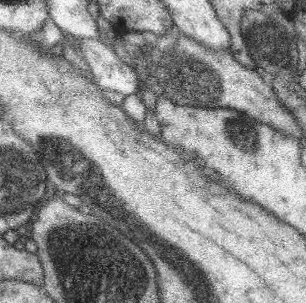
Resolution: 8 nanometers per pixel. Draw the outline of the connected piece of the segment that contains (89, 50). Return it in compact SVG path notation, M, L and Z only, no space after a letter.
M77 38L82 55L94 83L100 90L113 91L126 96L138 93L141 85L137 81L134 67L120 61L111 48L99 40Z

